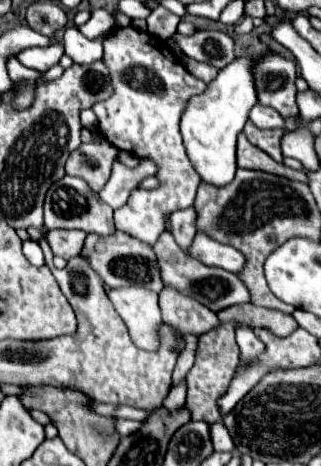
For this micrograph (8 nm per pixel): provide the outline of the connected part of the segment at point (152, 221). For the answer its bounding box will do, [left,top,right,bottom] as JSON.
[92,26,206,244]

